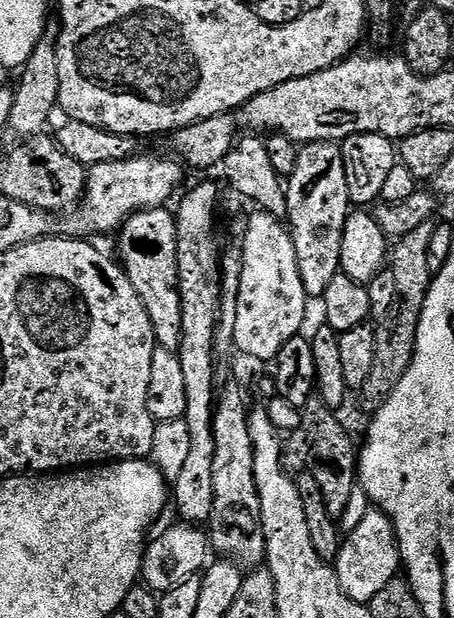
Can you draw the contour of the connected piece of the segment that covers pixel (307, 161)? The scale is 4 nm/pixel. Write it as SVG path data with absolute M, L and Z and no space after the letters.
M321 141L305 143L300 147L298 165L294 173L287 176L286 190L288 193L287 226L290 228L294 253L298 261L298 273L302 277L302 289L309 300L323 300L326 289L330 289L330 281L341 274L342 235L346 229L346 221L353 206L350 193L346 189L346 169L344 168L343 150L335 142Z

